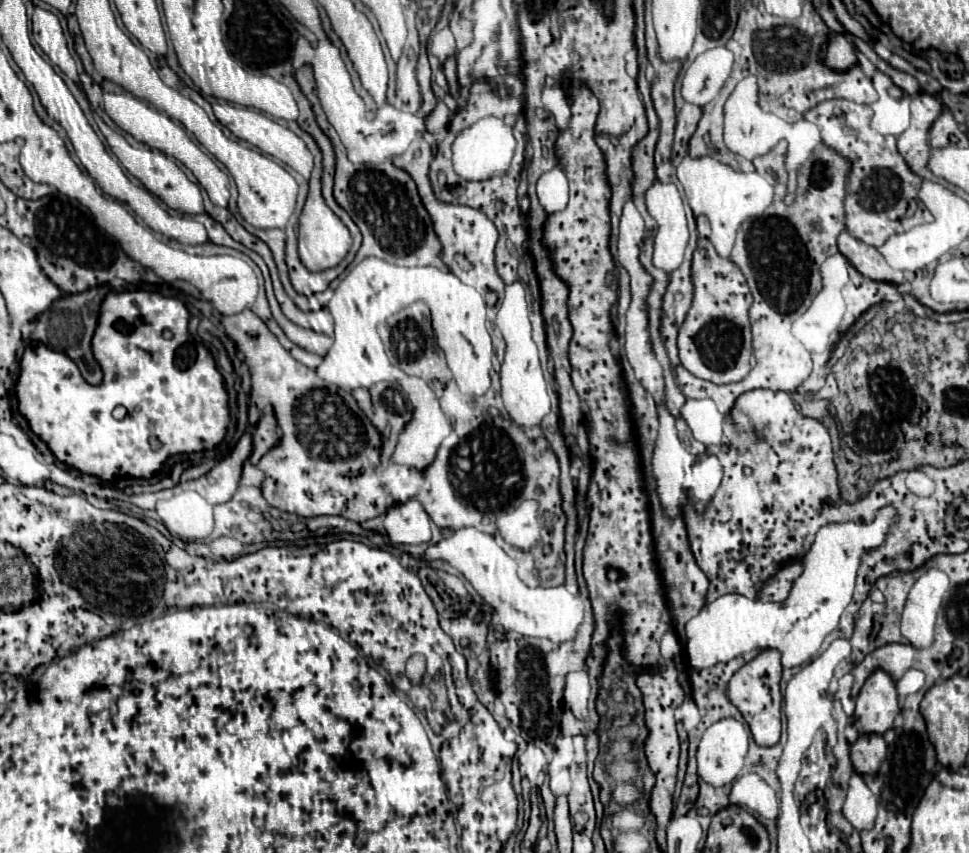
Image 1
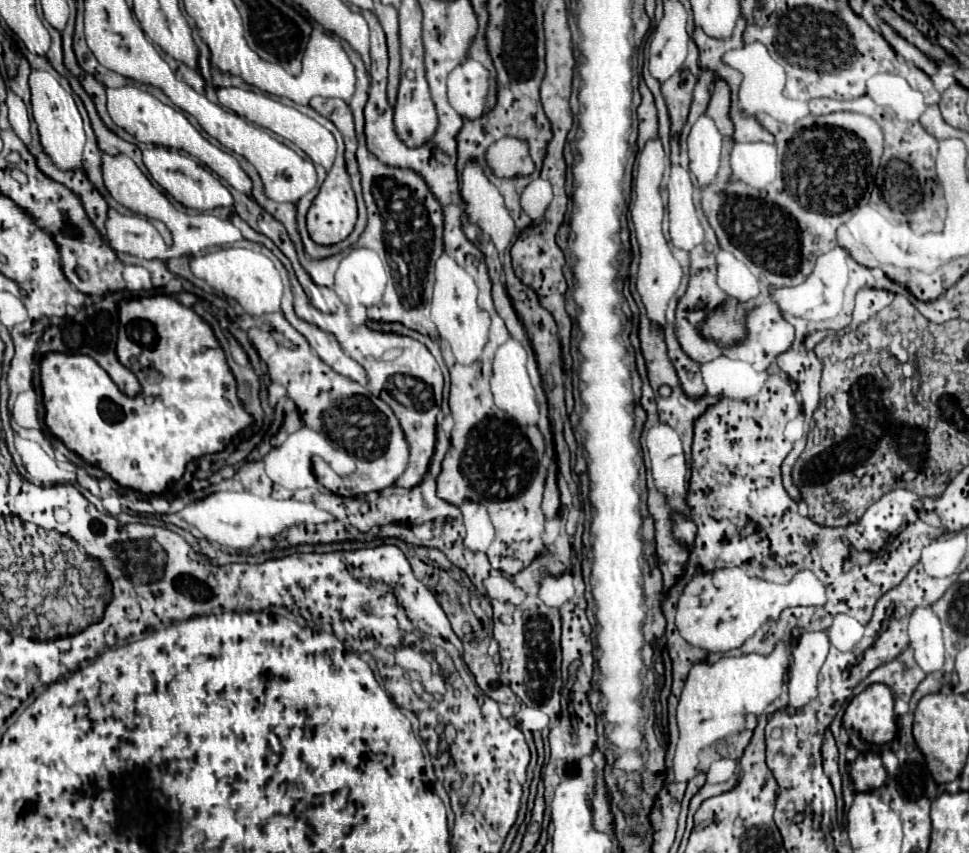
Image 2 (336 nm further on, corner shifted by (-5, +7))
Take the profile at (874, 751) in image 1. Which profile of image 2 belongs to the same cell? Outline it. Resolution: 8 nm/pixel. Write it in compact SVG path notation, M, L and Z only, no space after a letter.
M874 751L860 753L850 767L850 777L852 777L858 793L868 793L868 791L880 789L886 781L886 775L888 773L882 765L882 759Z

